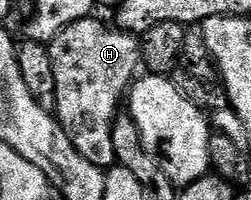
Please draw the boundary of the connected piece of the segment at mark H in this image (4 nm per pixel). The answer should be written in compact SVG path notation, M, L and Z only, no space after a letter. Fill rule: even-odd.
M87 19L77 21L64 27L56 35L56 39L49 42L48 48L52 55L52 75L56 75L56 103L53 112L62 125L62 130L72 139L72 147L88 159L88 163L97 169L106 171L115 164L114 148L112 147L112 127L114 121L120 116L124 98L135 80L142 60L142 47L137 36L126 33L117 27L109 27L102 21Z

